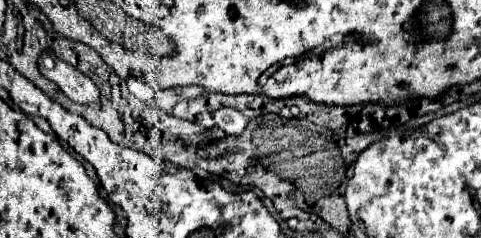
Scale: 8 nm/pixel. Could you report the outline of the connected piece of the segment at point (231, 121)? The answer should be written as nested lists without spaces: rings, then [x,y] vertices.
[[[222,108],[214,112],[214,120],[216,120],[216,126],[222,128],[228,136],[240,136],[248,126],[248,118],[242,112],[232,108]]]

